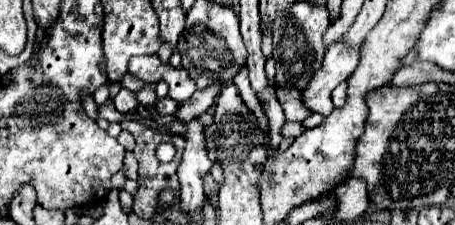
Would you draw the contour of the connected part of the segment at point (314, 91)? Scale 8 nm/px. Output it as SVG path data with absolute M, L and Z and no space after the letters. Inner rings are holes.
M344 41L334 43L326 51L320 71L314 73L310 83L302 89L304 107L312 113L328 115L334 109L330 99L332 89L352 75L352 71L358 65L358 57L360 57L360 49L354 49Z

